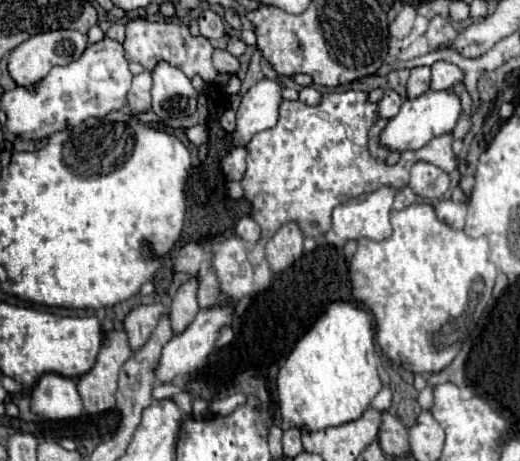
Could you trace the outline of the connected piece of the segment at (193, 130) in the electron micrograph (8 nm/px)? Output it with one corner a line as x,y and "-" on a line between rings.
191,126
185,128
185,136
189,142
193,142
195,146
201,146
207,140
207,128
205,126

